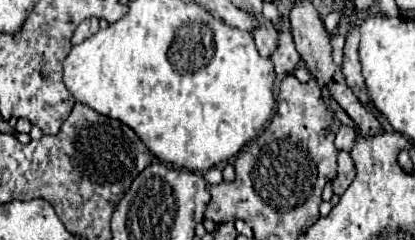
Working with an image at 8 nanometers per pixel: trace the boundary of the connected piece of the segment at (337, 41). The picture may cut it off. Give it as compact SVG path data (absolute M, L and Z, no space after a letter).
M333 35L331 45L333 45L333 61L335 61L337 65L343 65L343 47L345 47L345 37L343 37L343 35Z

